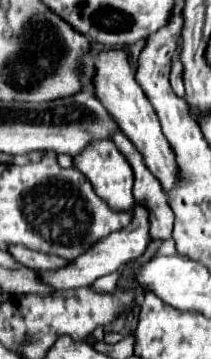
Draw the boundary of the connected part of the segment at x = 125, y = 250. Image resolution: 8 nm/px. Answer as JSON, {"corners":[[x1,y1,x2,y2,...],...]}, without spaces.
{"corners":[[134,204,134,218,130,222,130,226,126,230,118,230,106,238,102,238,100,242,96,242,94,246,90,246,84,254,80,254,78,258,70,260,66,266,58,268,58,270,36,270,38,278,56,288,56,290,64,290,64,288,80,288,80,286,90,286,96,278,104,276,104,274,112,274,116,272,120,266,130,264,130,260,136,260,138,256,144,254,148,242,150,242,150,234,148,234,148,216,142,204]]}

